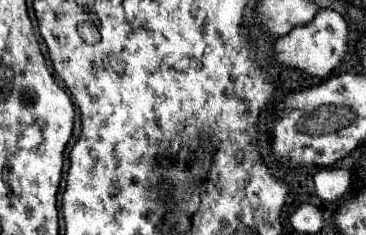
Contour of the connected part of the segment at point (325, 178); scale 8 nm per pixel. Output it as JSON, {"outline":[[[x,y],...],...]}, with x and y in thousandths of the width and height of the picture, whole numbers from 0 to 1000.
{"outline":[[[880,715],[858,740],[866,830],[896,860],[921,860],[956,800],[956,732],[934,715]]]}

